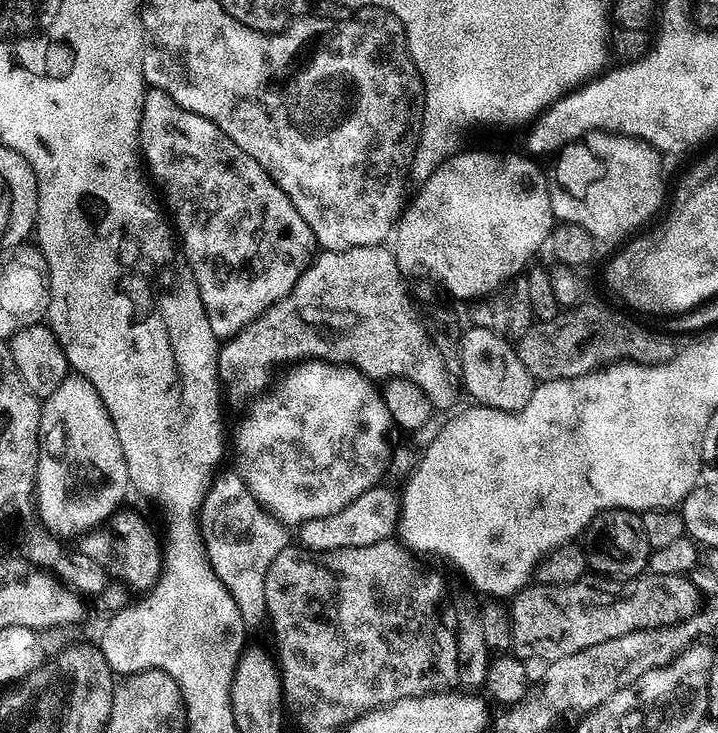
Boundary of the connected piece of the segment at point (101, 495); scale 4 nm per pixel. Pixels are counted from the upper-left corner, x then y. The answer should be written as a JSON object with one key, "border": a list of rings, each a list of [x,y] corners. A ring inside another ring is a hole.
{"border":[[[69,374],[62,382],[62,386],[58,386],[58,390],[54,390],[54,394],[43,397],[40,405],[40,457],[36,460],[36,490],[34,493],[34,508],[35,511],[40,511],[39,523],[46,531],[64,542],[68,542],[71,536],[83,537],[85,534],[101,527],[105,522],[111,521],[123,505],[120,503],[123,502],[124,495],[127,492],[130,492],[130,481],[126,470],[126,458],[122,454],[122,445],[118,443],[118,434],[114,434],[114,422],[110,422],[110,414],[102,402],[98,390],[94,390],[94,386],[90,386],[87,378]]]}

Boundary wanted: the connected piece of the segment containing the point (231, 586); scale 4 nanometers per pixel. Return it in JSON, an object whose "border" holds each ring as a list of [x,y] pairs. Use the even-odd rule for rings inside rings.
{"border":[[[237,471],[223,472],[213,479],[200,503],[200,534],[206,549],[207,563],[234,598],[245,627],[252,628],[267,617],[266,572],[272,560],[289,546],[289,531],[260,505]]]}

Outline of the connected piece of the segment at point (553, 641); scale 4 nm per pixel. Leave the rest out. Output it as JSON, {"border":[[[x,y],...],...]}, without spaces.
{"border":[[[648,572],[635,576],[632,580],[614,580],[588,574],[584,579],[570,582],[566,586],[532,582],[510,600],[511,651],[525,662],[533,662],[532,660],[536,659],[547,662],[566,658],[566,654],[578,654],[578,650],[598,646],[598,642],[610,642],[610,638],[622,638],[622,634],[630,634],[634,630],[661,628],[682,622],[697,612],[701,607],[700,602],[702,595],[688,576]]]}

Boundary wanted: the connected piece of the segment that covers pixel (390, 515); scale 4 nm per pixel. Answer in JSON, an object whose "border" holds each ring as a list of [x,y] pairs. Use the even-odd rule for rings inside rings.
{"border":[[[377,486],[366,490],[354,502],[346,505],[341,512],[326,514],[322,518],[307,520],[299,525],[299,543],[312,554],[321,552],[333,552],[343,548],[357,548],[358,546],[370,546],[389,539],[396,528],[396,522],[400,516],[400,502],[397,493],[390,492],[383,486]]]}

